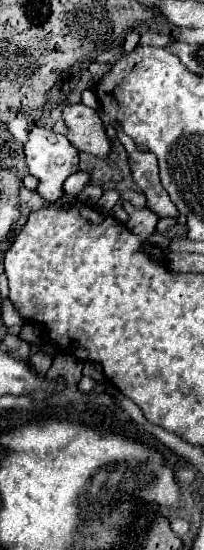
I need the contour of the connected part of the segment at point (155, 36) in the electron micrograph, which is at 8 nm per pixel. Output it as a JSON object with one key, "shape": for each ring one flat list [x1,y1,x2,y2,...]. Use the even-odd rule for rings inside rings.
{"shape":[[144,32,142,38,140,38,140,44,150,44,150,46,168,46,174,38,168,36,168,34,158,34,158,32]]}

